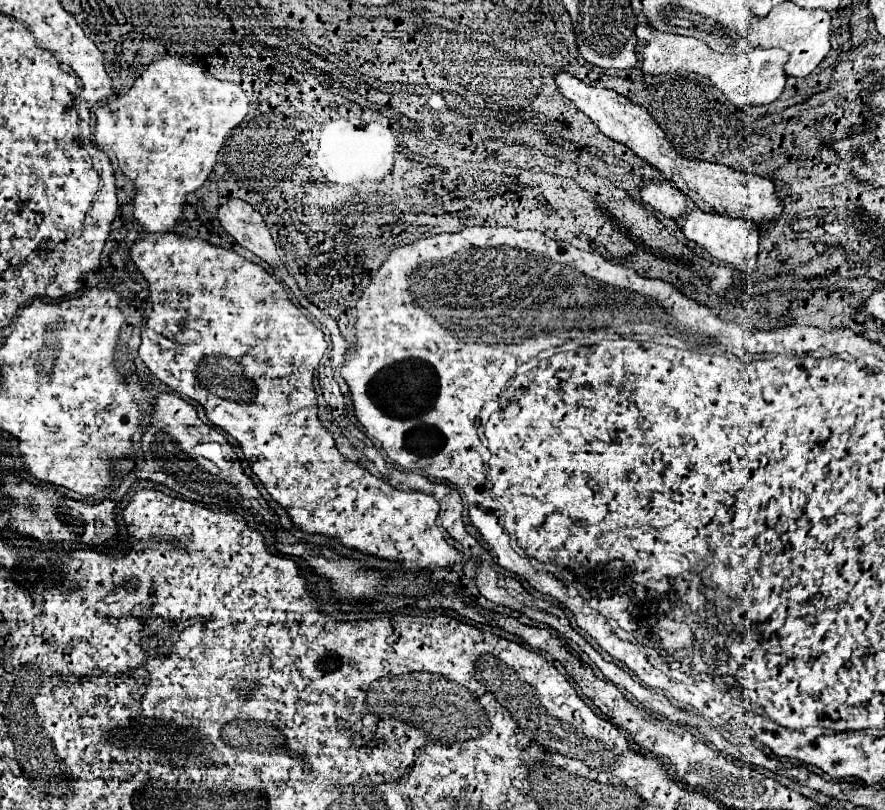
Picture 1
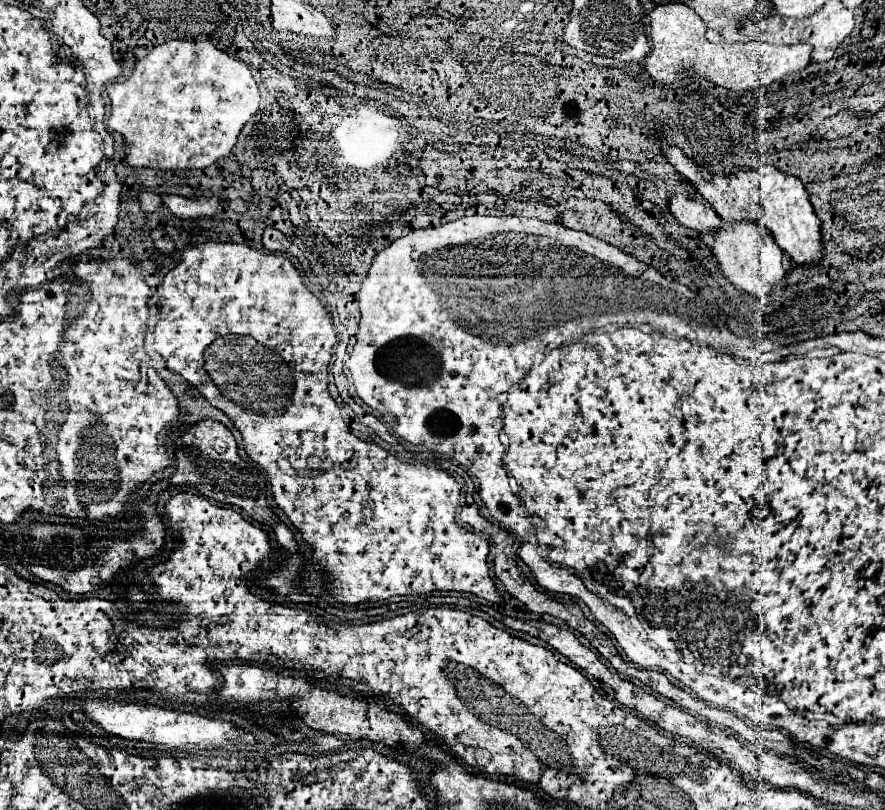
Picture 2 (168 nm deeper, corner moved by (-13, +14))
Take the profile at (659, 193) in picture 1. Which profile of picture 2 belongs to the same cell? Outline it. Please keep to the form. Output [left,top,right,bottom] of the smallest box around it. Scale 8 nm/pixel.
[668,194,722,234]

